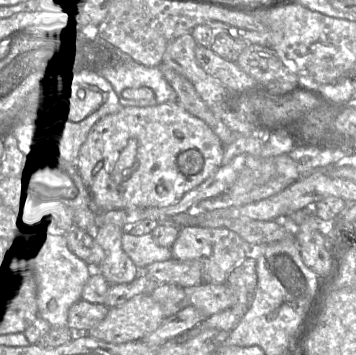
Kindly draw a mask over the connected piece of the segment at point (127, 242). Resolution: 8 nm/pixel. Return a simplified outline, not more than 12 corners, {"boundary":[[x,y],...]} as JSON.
{"boundary":[[123,232],[124,252],[139,270],[172,259],[151,234]]}

